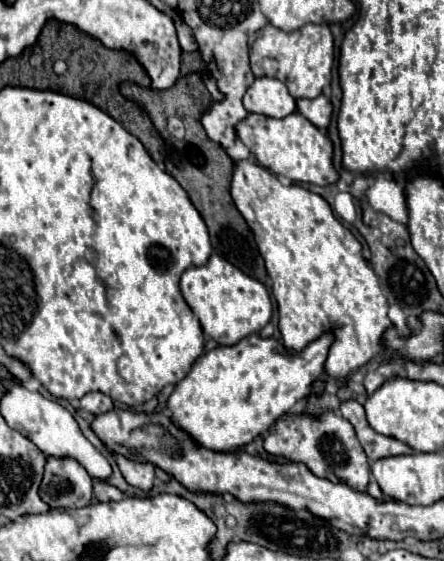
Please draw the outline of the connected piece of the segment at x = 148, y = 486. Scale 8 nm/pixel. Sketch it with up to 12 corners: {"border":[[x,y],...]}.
{"border":[[116,456],[118,468],[130,486],[144,492],[154,488],[154,464]]}

